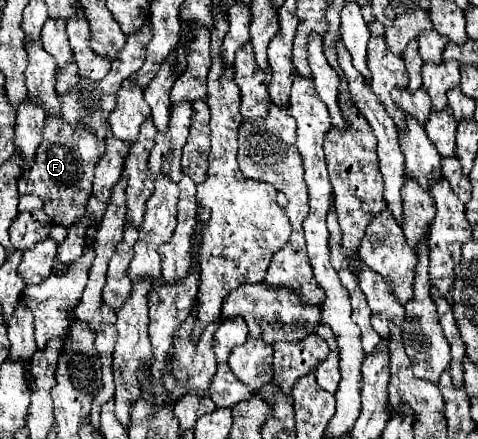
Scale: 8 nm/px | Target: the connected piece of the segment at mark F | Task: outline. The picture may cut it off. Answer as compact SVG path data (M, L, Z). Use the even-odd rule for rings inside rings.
M47 114L43 126L43 142L39 144L31 170L25 170L19 178L19 194L37 194L43 200L43 210L55 224L69 228L85 214L87 200L91 196L91 180L95 162L105 150L105 140L95 138L87 128L67 126L61 116L51 118Z

